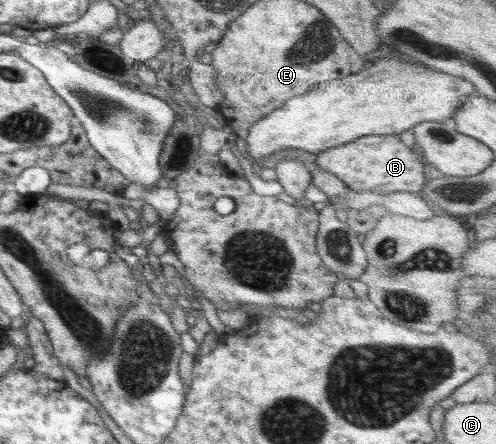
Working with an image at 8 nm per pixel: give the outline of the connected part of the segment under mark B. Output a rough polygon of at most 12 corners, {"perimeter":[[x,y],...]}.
{"perimeter":[[398,133],[329,148],[315,163],[356,192],[421,193],[427,163]]}

